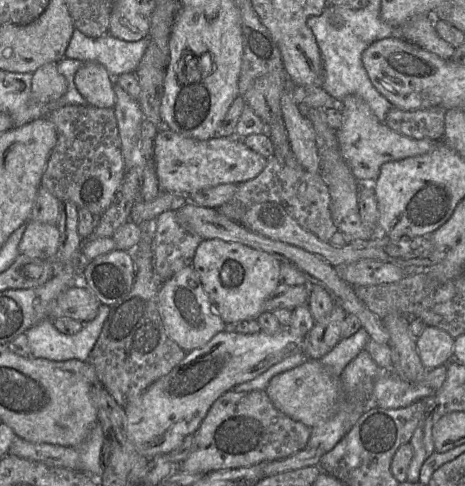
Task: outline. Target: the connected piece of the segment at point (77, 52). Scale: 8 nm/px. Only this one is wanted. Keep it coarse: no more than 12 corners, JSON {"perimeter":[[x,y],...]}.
{"perimeter":[[75,28],[65,56],[105,66],[113,78],[135,73],[148,38]]}

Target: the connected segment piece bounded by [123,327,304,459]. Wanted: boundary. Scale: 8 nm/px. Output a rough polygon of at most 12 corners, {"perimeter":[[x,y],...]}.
{"perimeter":[[222,331],[125,407],[150,459],[194,434],[212,404],[304,338]]}

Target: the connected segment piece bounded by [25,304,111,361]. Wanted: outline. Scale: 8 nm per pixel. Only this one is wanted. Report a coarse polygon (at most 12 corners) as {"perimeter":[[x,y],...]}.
{"perimeter":[[110,313],[73,335],[50,317],[25,333],[30,356],[52,361],[88,361]]}

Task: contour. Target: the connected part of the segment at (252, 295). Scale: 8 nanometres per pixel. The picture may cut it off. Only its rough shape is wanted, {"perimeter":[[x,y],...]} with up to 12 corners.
{"perimeter":[[203,239],[192,266],[226,324],[257,320],[281,262]]}

